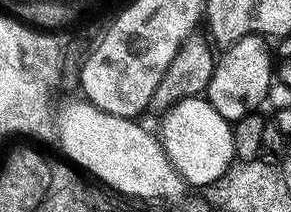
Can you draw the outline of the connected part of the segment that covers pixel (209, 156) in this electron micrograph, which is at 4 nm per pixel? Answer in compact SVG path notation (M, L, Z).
M197 97L178 101L173 107L163 112L158 130L158 138L164 147L168 160L178 169L185 184L192 183L197 189L203 189L211 183L217 183L236 158L236 139L232 136L233 124L210 105L207 98Z

